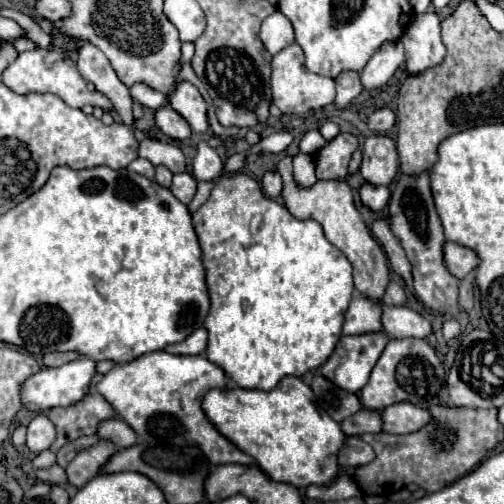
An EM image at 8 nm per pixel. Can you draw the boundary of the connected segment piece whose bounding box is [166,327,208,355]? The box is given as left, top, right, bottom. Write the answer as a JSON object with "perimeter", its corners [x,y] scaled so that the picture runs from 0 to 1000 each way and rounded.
{"perimeter":[[[397,649],[381,665],[373,665],[373,673],[333,685],[329,696],[345,700],[345,704],[405,704],[409,673],[413,673],[413,657],[405,649]]]}

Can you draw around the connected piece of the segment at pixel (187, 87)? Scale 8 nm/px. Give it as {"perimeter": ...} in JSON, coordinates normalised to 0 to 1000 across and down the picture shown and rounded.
{"perimeter":[[[361,161],[349,173],[349,181],[337,188],[337,212],[377,244],[385,264],[405,264],[413,256],[413,208],[401,196],[393,173],[385,173],[381,165]]]}

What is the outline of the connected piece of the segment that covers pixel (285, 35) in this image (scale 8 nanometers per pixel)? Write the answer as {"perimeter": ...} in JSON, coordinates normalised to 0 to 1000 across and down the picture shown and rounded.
{"perimeter":[[[556,22],[540,26],[536,34],[524,38],[524,46],[516,54],[516,81],[524,85],[524,93],[536,109],[548,109],[552,101],[560,101],[563,93],[583,85],[579,46]]]}

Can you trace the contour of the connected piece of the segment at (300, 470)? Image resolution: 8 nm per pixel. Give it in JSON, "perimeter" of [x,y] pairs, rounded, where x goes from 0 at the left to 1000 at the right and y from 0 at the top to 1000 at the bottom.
{"perimeter":[[[563,748],[544,776],[512,772],[421,772],[401,796],[409,827],[429,851],[472,891],[500,903],[532,946],[575,958],[583,966],[655,962],[671,935],[675,887],[687,863],[675,843],[643,823],[627,800],[619,772],[591,748]]]}

